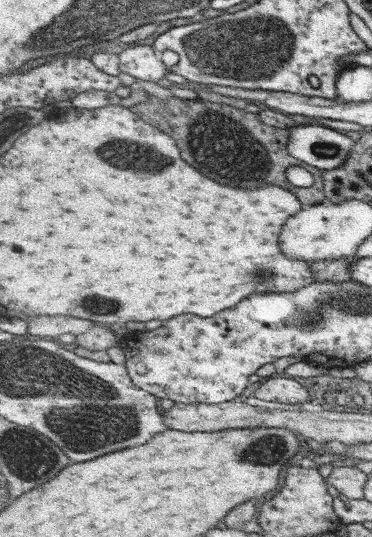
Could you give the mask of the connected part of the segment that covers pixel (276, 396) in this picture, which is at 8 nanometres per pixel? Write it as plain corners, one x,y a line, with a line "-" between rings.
274,376
255,392
255,397
264,401
294,404
309,401
311,395
309,389
303,387
297,379

